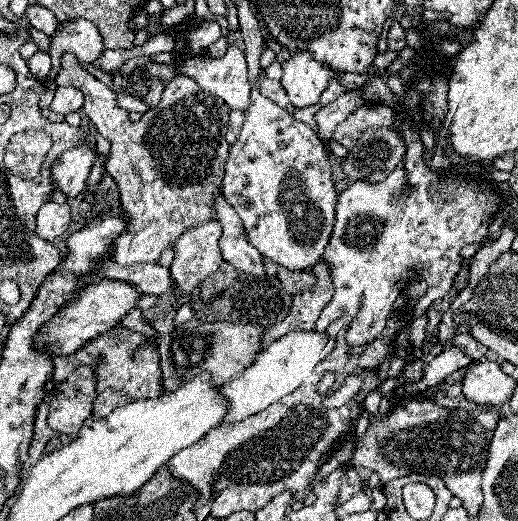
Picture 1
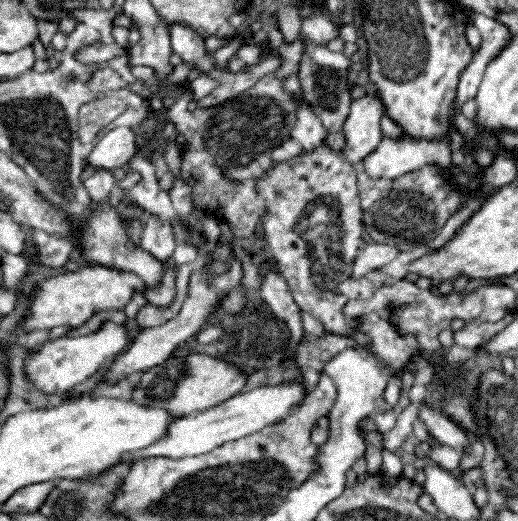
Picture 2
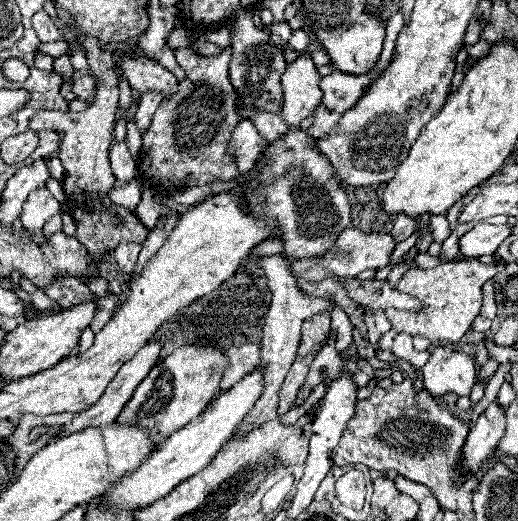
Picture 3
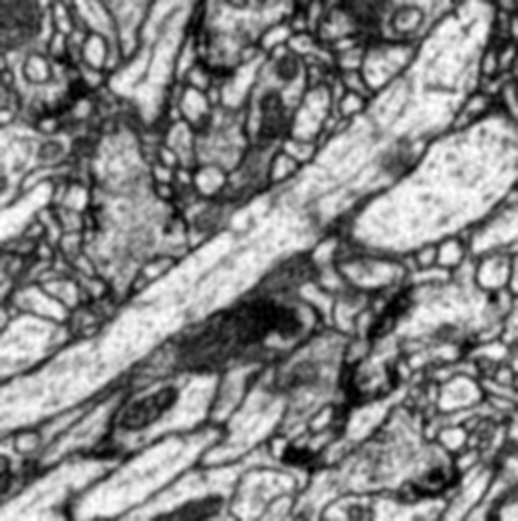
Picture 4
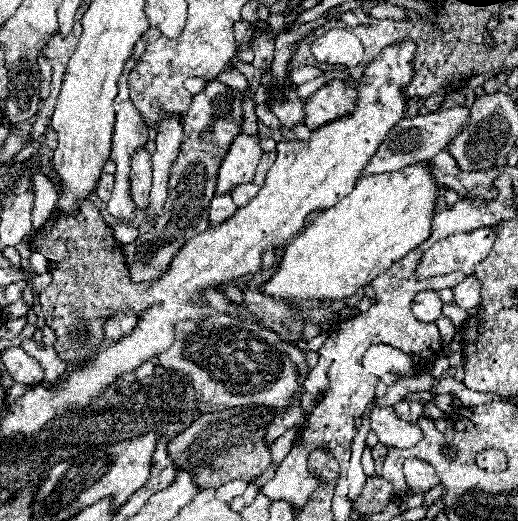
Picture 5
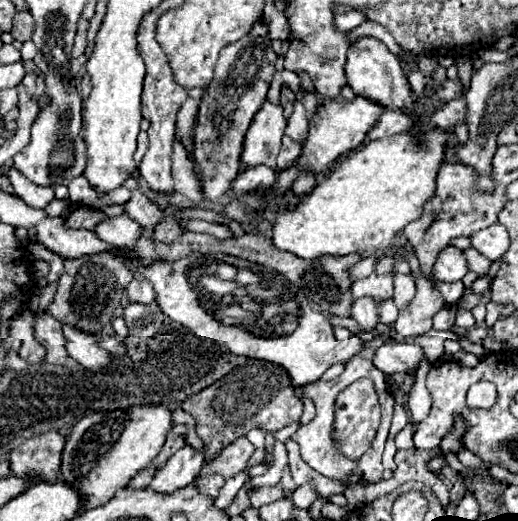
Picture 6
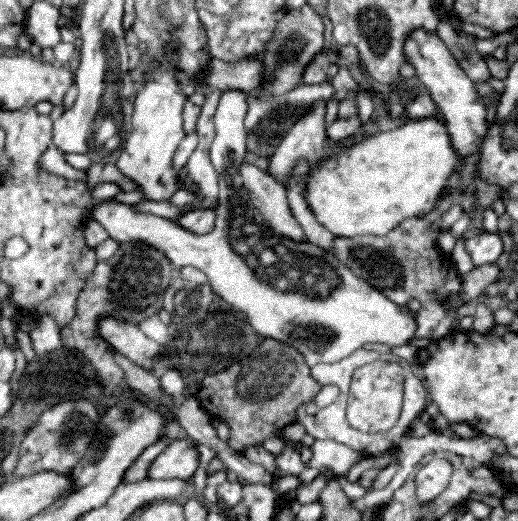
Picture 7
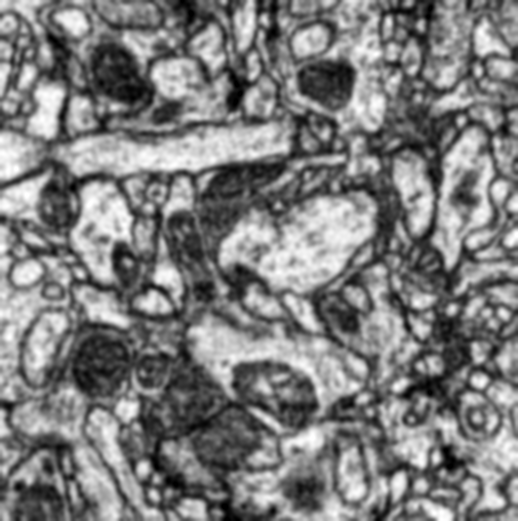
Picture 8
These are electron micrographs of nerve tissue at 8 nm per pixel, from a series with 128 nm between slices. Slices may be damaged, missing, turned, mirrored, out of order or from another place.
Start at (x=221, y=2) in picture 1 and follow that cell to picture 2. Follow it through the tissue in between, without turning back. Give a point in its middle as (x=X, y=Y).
(x=316, y=31)

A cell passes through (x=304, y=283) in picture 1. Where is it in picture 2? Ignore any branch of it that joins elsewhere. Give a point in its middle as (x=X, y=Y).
(x=314, y=352)

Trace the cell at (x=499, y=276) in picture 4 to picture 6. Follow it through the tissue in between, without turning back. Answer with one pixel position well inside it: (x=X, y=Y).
(x=451, y=266)

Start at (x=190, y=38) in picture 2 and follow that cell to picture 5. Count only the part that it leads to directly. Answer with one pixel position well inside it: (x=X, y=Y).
(x=141, y=167)

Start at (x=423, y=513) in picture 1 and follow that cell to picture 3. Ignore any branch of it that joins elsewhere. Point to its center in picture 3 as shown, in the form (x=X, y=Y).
(x=389, y=504)

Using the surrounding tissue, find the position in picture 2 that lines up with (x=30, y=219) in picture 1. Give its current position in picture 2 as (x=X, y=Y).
(x=83, y=179)

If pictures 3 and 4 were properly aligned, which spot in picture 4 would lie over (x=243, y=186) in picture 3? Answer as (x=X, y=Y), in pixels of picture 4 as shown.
(x=273, y=192)

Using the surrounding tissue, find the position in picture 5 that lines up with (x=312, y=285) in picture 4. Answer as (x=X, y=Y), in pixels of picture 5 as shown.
(x=250, y=318)

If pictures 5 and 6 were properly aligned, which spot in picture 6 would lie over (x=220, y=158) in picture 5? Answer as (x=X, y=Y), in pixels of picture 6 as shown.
(x=251, y=110)

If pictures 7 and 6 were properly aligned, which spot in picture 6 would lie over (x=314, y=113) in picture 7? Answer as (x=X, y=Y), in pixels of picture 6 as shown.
(x=267, y=140)

